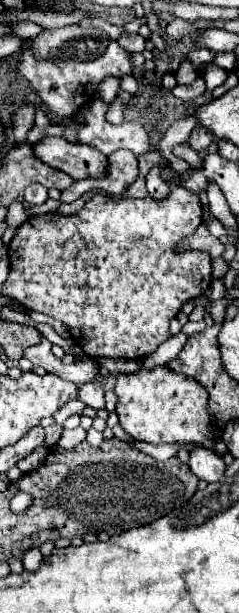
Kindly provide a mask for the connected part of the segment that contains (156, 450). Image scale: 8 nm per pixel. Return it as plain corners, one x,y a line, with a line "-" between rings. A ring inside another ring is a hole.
137,441
137,443
133,443
133,447
135,449
139,449
141,453
145,453
145,455
151,455
153,459
157,459
157,461
167,461
167,459
171,459
173,455
177,455
177,451
179,449
195,449
195,447
199,447
199,445
193,445
193,443
189,443
189,445
153,445
153,443
143,443
143,441

